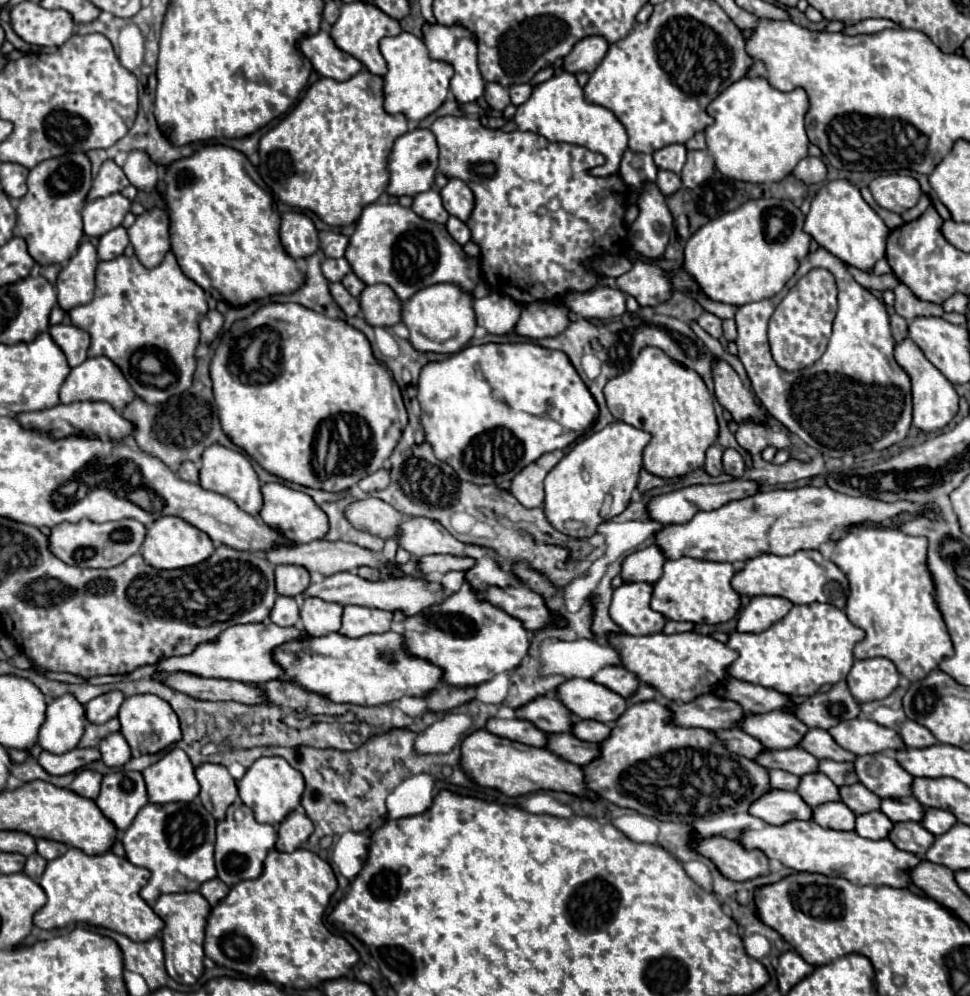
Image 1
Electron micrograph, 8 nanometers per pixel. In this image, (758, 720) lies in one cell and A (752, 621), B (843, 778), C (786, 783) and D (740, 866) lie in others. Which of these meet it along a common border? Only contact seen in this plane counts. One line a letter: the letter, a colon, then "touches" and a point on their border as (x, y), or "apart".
A: apart
B: apart
C: apart
D: apart

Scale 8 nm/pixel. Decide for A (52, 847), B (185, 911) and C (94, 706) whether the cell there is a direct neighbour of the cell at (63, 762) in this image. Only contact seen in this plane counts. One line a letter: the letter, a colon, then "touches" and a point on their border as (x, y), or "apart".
A: apart
B: apart
C: apart

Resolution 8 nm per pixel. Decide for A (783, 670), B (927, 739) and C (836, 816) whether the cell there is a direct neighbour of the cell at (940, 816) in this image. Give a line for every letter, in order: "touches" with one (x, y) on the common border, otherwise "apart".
A: apart
B: apart
C: apart

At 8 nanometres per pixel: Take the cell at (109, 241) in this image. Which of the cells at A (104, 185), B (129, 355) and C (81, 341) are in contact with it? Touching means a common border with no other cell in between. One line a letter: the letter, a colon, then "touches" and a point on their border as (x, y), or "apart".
A: apart
B: touches (111, 259)
C: apart

